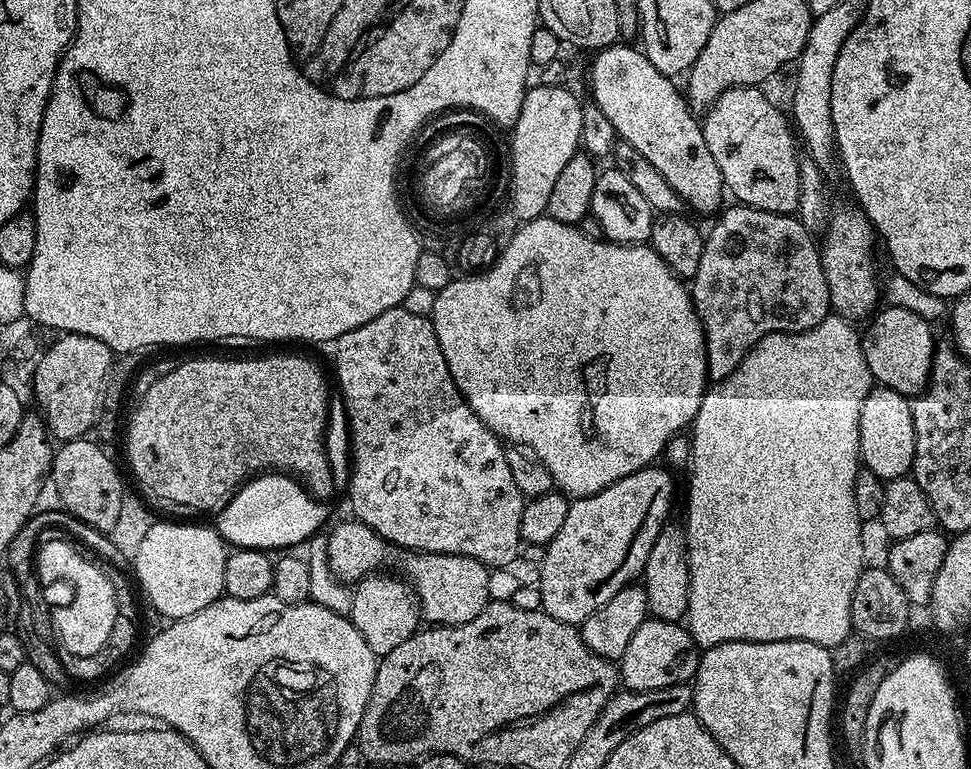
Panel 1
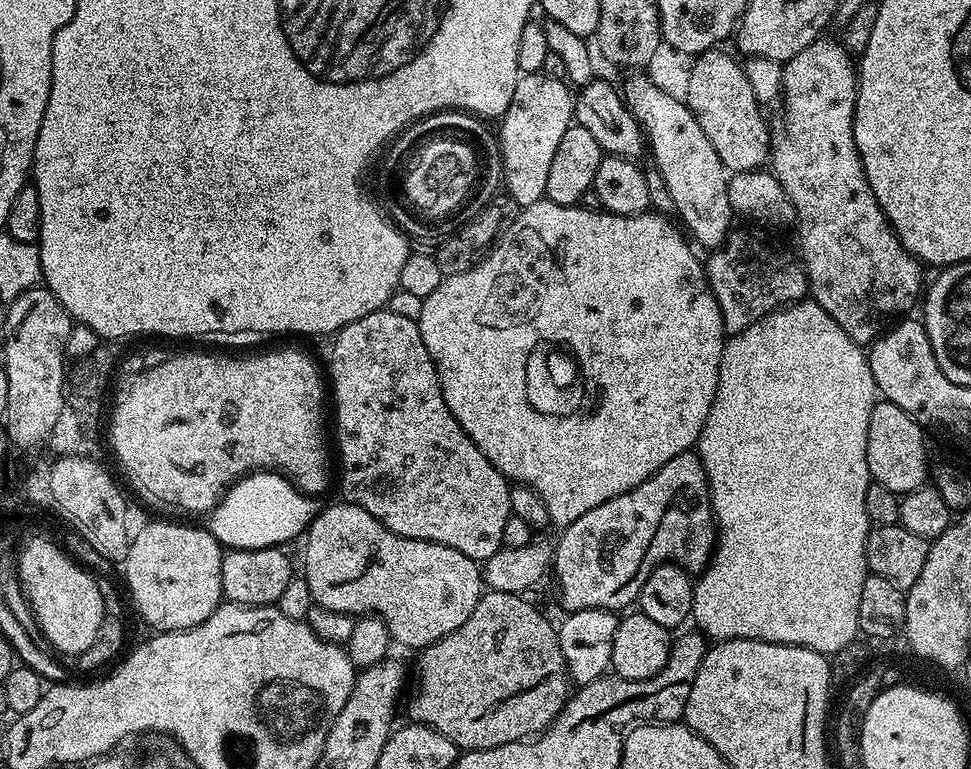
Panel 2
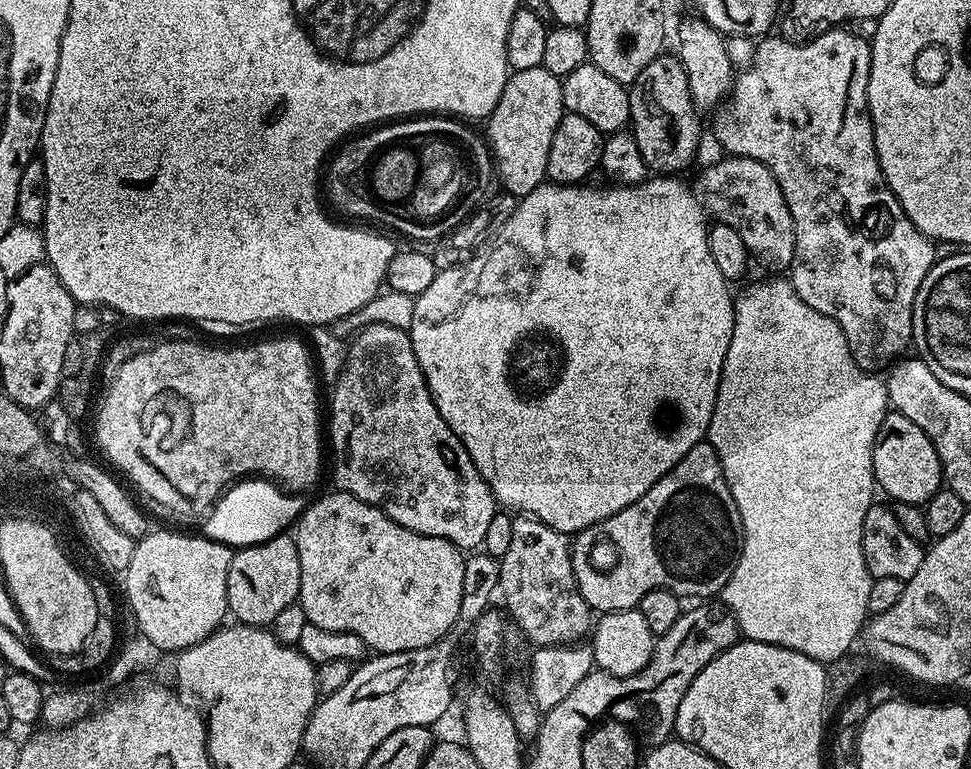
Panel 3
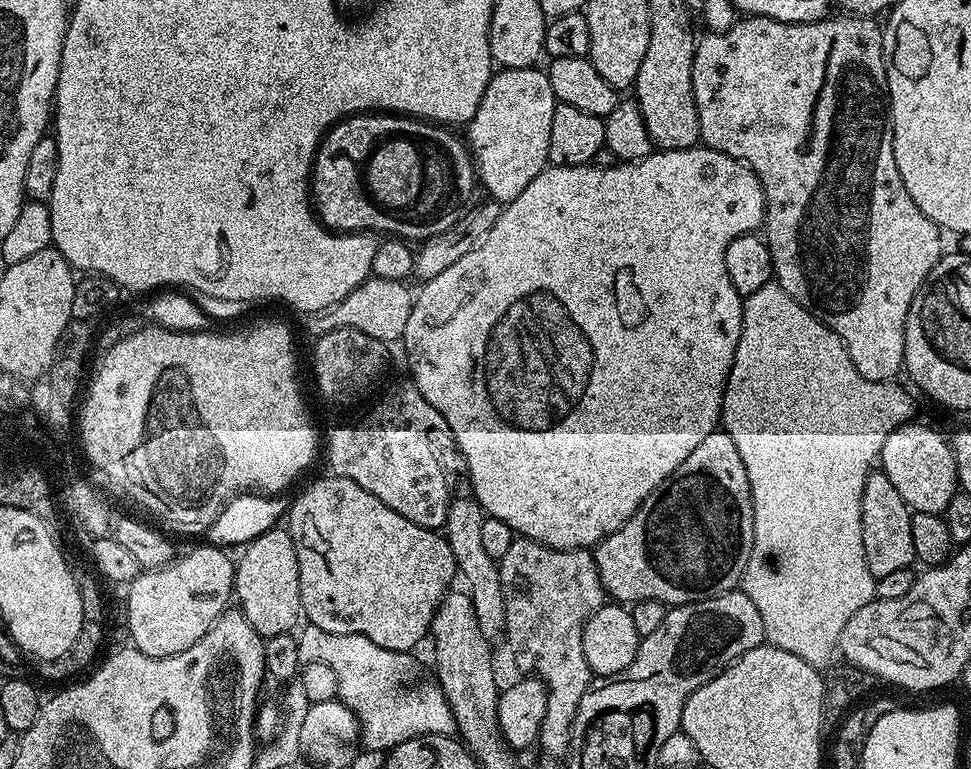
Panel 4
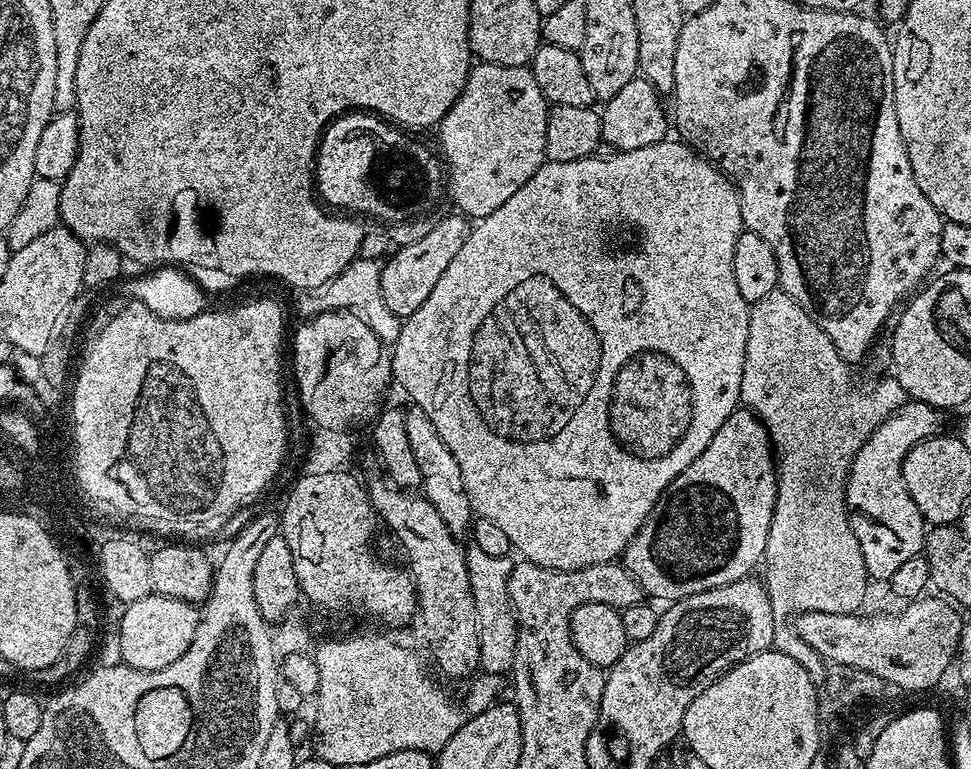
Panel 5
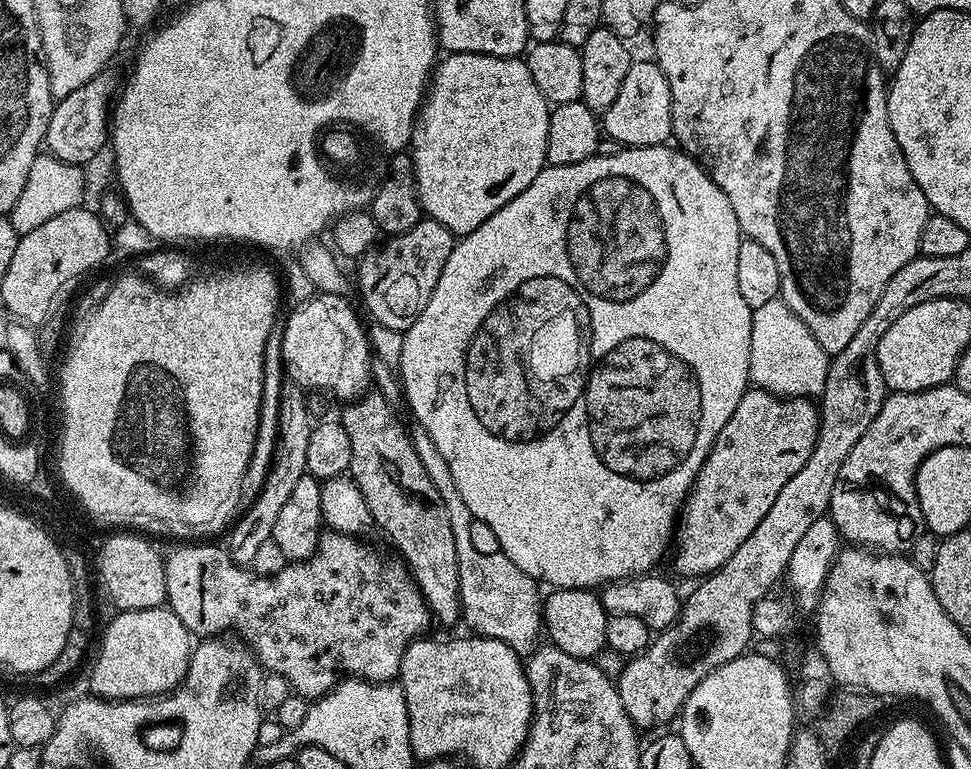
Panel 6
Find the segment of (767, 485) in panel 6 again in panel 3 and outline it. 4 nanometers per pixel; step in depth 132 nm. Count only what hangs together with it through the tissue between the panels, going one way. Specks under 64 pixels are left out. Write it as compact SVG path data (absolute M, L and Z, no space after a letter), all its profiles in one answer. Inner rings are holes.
M701 442L693 446L690 454L686 454L682 458L682 462L678 462L663 478L658 482L654 482L654 486L650 486L650 490L646 490L646 494L642 494L642 498L638 498L638 502L626 506L626 510L618 510L618 514L598 522L592 528L575 533L572 540L572 565L574 566L576 585L582 594L582 598L586 598L586 602L592 607L593 613L603 614L606 612L621 612L627 608L636 608L643 596L650 594L650 590L658 590L659 588L670 590L681 598L687 598L687 596L700 596L696 598L715 597L712 595L715 592L716 595L723 593L726 582L730 582L730 578L736 569L736 563L740 560L740 549L743 547L744 527L740 521L738 506L730 494L730 486L726 486L726 478L720 465L720 459L711 444Z

